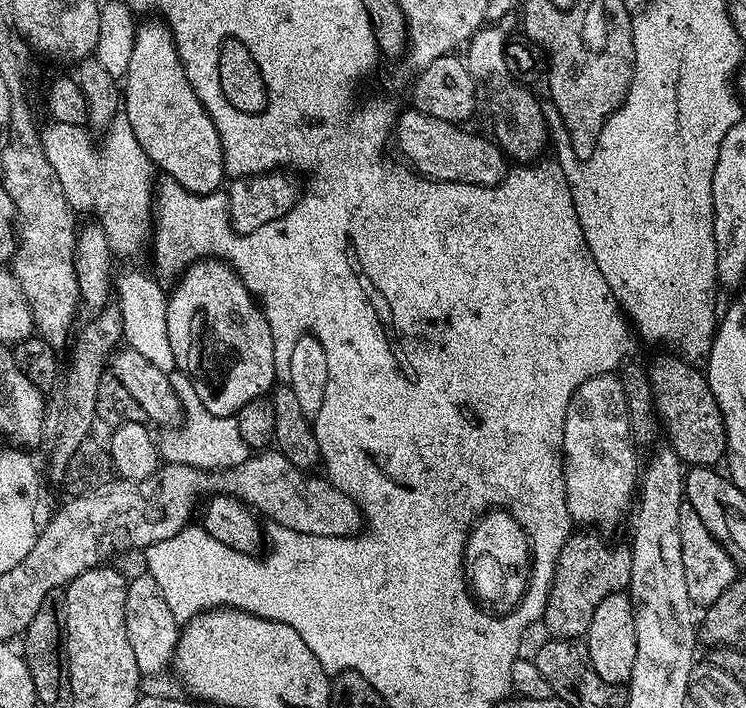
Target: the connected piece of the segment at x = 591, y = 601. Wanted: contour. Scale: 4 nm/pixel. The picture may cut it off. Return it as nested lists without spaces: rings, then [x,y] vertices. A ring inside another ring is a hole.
[[[576,530],[569,536],[554,570],[552,585],[544,611],[542,628],[554,640],[580,640],[587,637],[590,618],[598,610],[602,598],[624,592],[630,582],[632,549],[627,543],[607,544],[603,535],[592,530]]]

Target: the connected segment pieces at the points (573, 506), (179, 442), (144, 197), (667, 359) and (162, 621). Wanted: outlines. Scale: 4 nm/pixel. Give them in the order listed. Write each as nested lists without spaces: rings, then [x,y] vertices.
[[[619,375],[595,376],[582,382],[582,386],[578,386],[578,390],[574,390],[574,394],[570,398],[570,406],[566,410],[566,426],[564,427],[566,506],[577,525],[591,526],[596,530],[612,528],[623,518],[627,508],[629,511],[634,500],[634,493],[638,488],[636,451],[638,448],[632,439],[632,427],[628,421],[626,390],[622,390]]]
[[[176,370],[171,373],[174,394],[178,394],[178,402],[182,404],[184,419],[175,430],[168,432],[159,441],[161,457],[169,464],[181,464],[182,466],[194,466],[203,468],[205,472],[221,473],[225,468],[233,468],[242,462],[246,462],[250,455],[250,449],[246,442],[242,442],[242,433],[238,431],[238,422],[235,416],[219,416],[210,414],[206,406],[202,406],[202,398],[192,385],[192,379],[186,373]]]
[[[121,110],[108,125],[106,135],[112,139],[112,148],[105,152],[96,152],[89,133],[81,127],[78,142],[62,156],[64,160],[54,160],[54,131],[60,134],[57,123],[45,127],[40,133],[40,144],[56,172],[67,204],[76,212],[92,210],[115,257],[134,258],[145,252],[154,234],[154,165],[142,146],[138,146],[128,115]]]
[[[660,356],[650,364],[654,412],[664,423],[667,443],[688,466],[716,466],[725,459],[728,451],[728,431],[724,429],[722,410],[710,390],[710,382],[695,363],[687,359],[675,360],[672,356]]]
[[[133,575],[126,590],[126,638],[130,638],[130,646],[134,649],[134,659],[138,662],[141,677],[156,676],[167,668],[169,671],[181,631],[181,625],[174,614],[170,614],[170,606],[166,606],[166,598],[162,598],[151,576]]]

